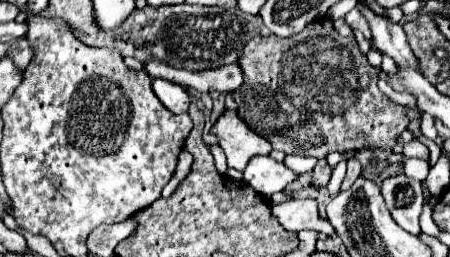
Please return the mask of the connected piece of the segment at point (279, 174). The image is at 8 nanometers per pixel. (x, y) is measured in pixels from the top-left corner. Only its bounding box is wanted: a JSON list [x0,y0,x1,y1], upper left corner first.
[245,157,299,197]

